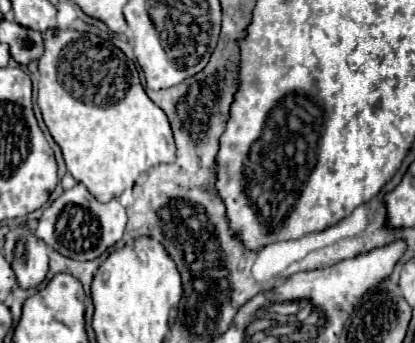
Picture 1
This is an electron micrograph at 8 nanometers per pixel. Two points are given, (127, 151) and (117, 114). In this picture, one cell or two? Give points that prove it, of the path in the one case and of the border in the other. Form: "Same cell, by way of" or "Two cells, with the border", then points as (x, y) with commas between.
Same cell, by way of (121, 133)

